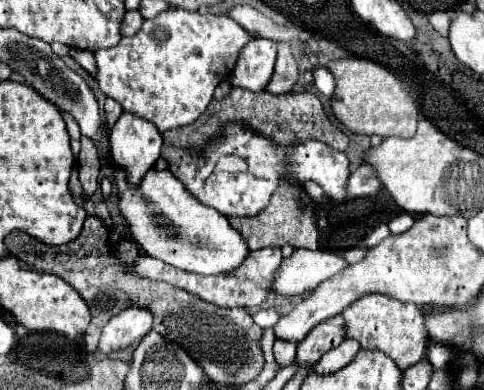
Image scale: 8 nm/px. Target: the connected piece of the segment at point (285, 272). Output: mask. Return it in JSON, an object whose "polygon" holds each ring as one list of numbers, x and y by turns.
{"polygon":[[299,249,293,251,289,259,283,259,273,281,273,291,281,295,301,295,333,279,337,273,343,273,347,267,349,263,341,255]]}

